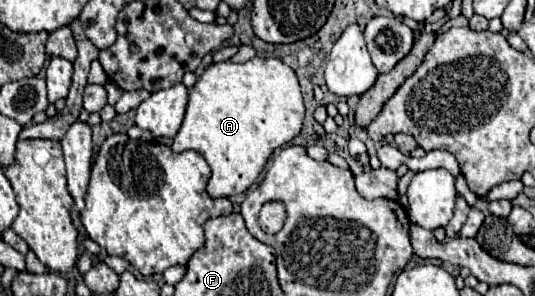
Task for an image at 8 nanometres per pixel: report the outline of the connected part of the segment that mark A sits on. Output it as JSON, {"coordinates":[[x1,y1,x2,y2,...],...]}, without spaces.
{"coordinates":[[253,57,245,63,221,61,209,65,195,83,195,87,189,91,187,113,179,133,173,139,171,149,175,153,183,153,189,149,201,153,211,167,207,193,211,197,231,197,235,193,245,193,259,177,271,153,301,133,303,117,305,117,305,105,297,75,281,59]]}

